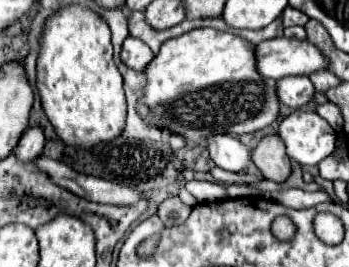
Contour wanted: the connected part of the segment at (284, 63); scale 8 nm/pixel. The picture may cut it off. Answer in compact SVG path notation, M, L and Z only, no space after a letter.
M275 37L255 45L255 59L257 71L267 79L309 75L327 67L327 59L315 45L287 37Z

